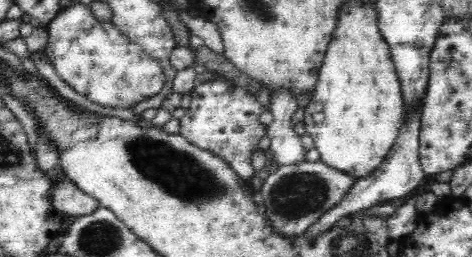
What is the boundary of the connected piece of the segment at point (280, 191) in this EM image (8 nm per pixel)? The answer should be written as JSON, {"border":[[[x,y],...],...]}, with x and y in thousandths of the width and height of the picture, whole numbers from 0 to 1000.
{"border":[[[678,623],[591,646],[561,696],[553,759],[561,774],[561,860],[570,887],[591,899],[591,918],[621,922],[644,911],[672,868],[691,821],[712,802],[748,728],[754,693],[693,646]]]}

